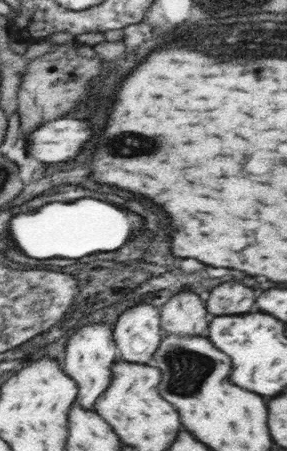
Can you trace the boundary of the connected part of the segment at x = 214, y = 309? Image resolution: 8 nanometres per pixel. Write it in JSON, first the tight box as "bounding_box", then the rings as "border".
{"bounding_box":[207,284,257,316],"border":[[[223,284],[211,292],[211,298],[207,300],[207,310],[215,316],[245,314],[253,308],[257,296],[257,290],[243,284]]]}

